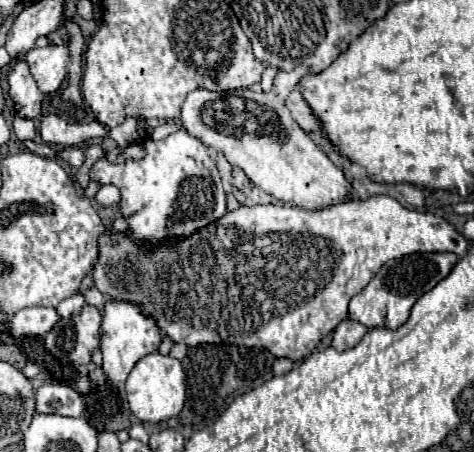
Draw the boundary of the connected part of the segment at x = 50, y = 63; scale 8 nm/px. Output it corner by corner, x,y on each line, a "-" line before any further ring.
49,44
45,48
29,50
23,60
29,64
31,76
37,82
37,88
43,94
53,94
59,90
61,82
67,76
69,64
69,50
67,46

